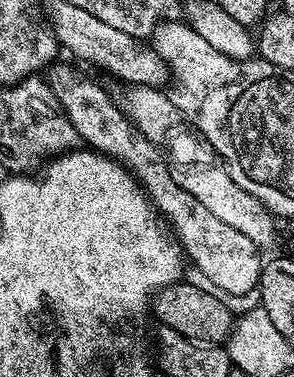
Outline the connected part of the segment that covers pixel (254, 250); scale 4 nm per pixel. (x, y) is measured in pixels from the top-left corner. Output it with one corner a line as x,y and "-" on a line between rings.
60,62
48,67
47,81
56,105
71,120
75,132
79,132
81,136
81,142
86,147
96,150
98,154
108,154
110,158
120,162
145,187
145,193
157,207
158,215
164,218
171,227
182,250
185,251
188,261
192,265
193,262
197,265
198,272
210,282
208,285
214,291
225,295
227,293
243,294
258,289
263,265
262,251
258,246
251,240
247,240
247,236
243,236
243,232
239,232
239,228
231,228
231,224
223,224
223,220
219,220
214,214
207,212
199,201
175,182
169,171
166,155
155,143
144,136
118,103
117,106
113,103
112,96
99,83
92,82
89,78
81,78
80,72
75,67

